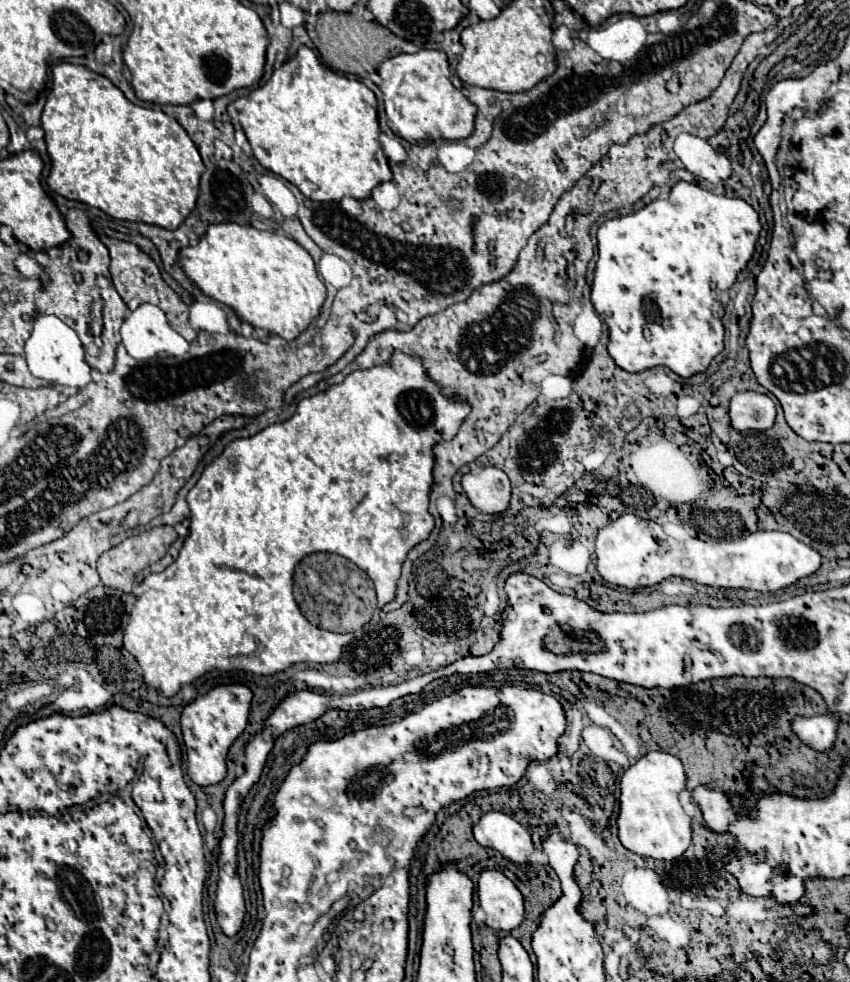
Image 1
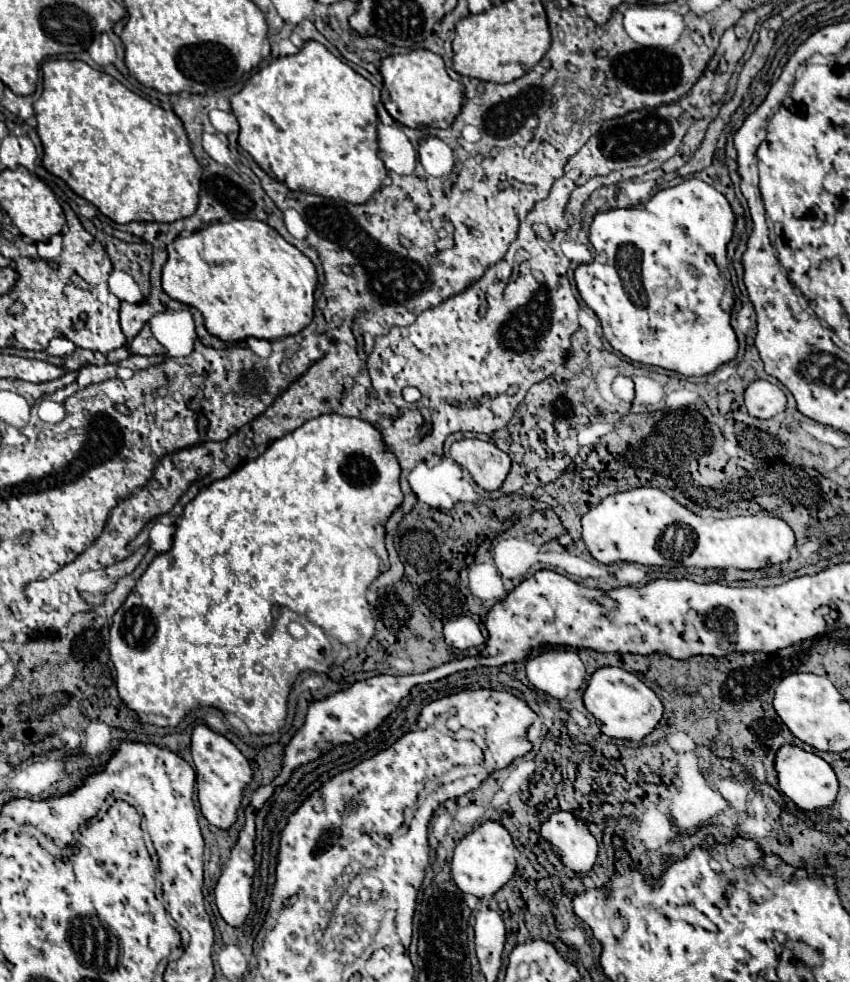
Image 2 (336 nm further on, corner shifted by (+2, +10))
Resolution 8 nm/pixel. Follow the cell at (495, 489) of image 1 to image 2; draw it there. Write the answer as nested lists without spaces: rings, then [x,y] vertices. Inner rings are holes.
[[[462,438],[452,444],[450,456],[466,468],[474,482],[484,490],[498,490],[508,476],[510,458],[494,442]]]

